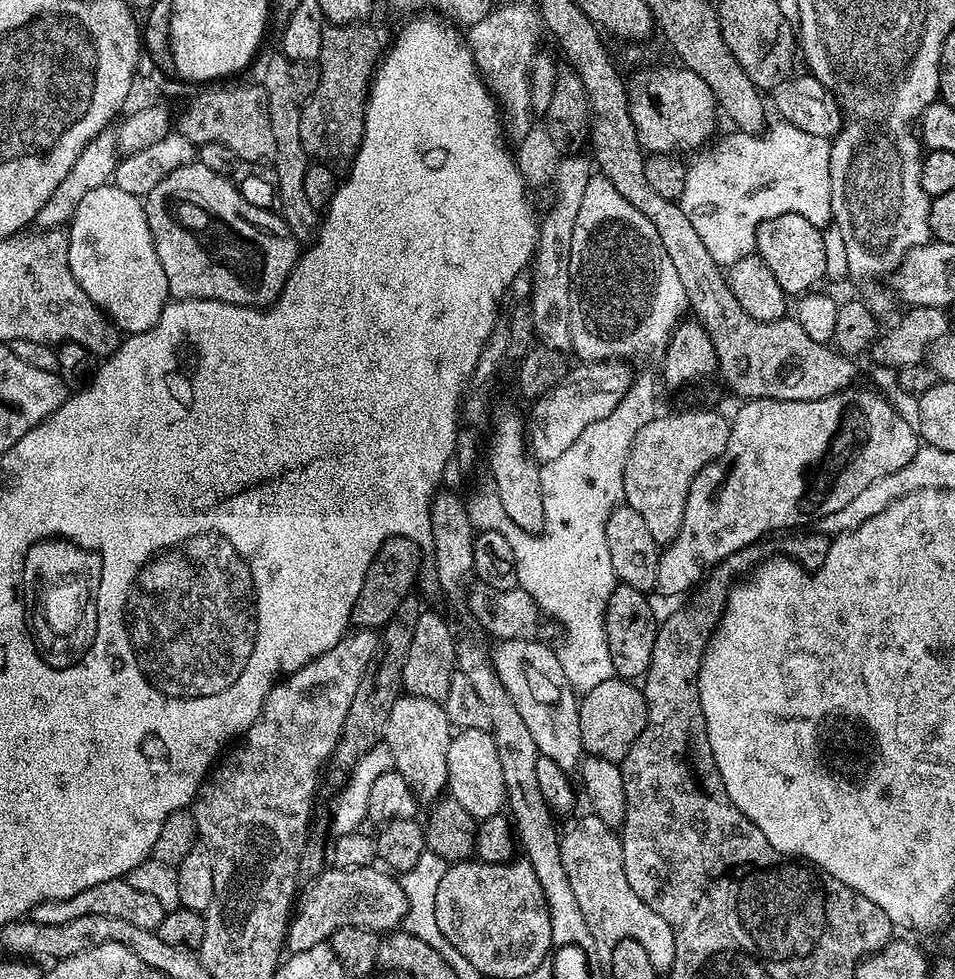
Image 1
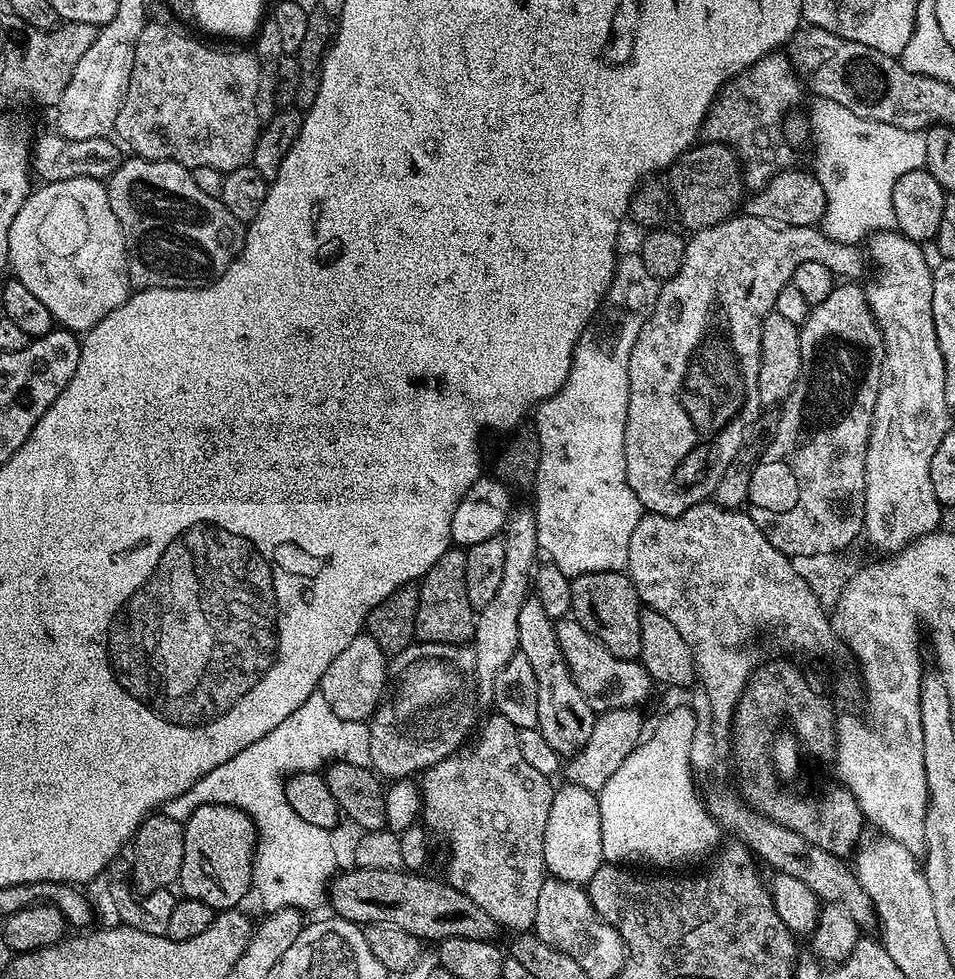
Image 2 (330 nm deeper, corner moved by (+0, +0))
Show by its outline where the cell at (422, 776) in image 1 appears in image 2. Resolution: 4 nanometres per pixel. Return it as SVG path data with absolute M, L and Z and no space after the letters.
M361 634L354 638L354 642L350 642L350 646L346 646L346 650L342 650L342 654L338 654L338 658L334 658L334 662L330 662L330 666L324 668L318 690L322 698L330 702L330 710L334 710L338 718L371 721L384 696L389 663L389 657L378 646L378 642L374 642L372 636Z

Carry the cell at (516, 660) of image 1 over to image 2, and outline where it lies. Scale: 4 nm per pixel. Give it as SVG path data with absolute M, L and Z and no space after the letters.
M561 783L552 794L550 818L546 818L544 866L553 880L586 886L606 863L602 854L602 818L597 793L577 784Z

